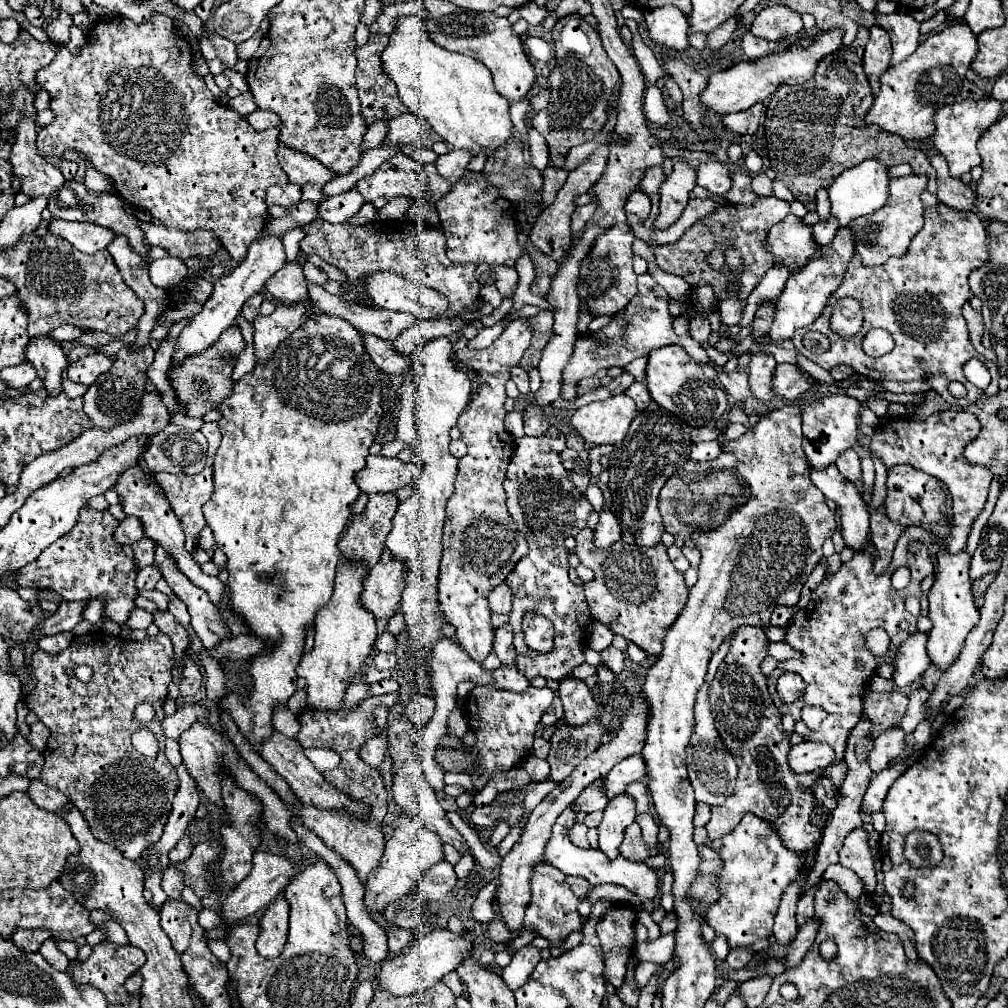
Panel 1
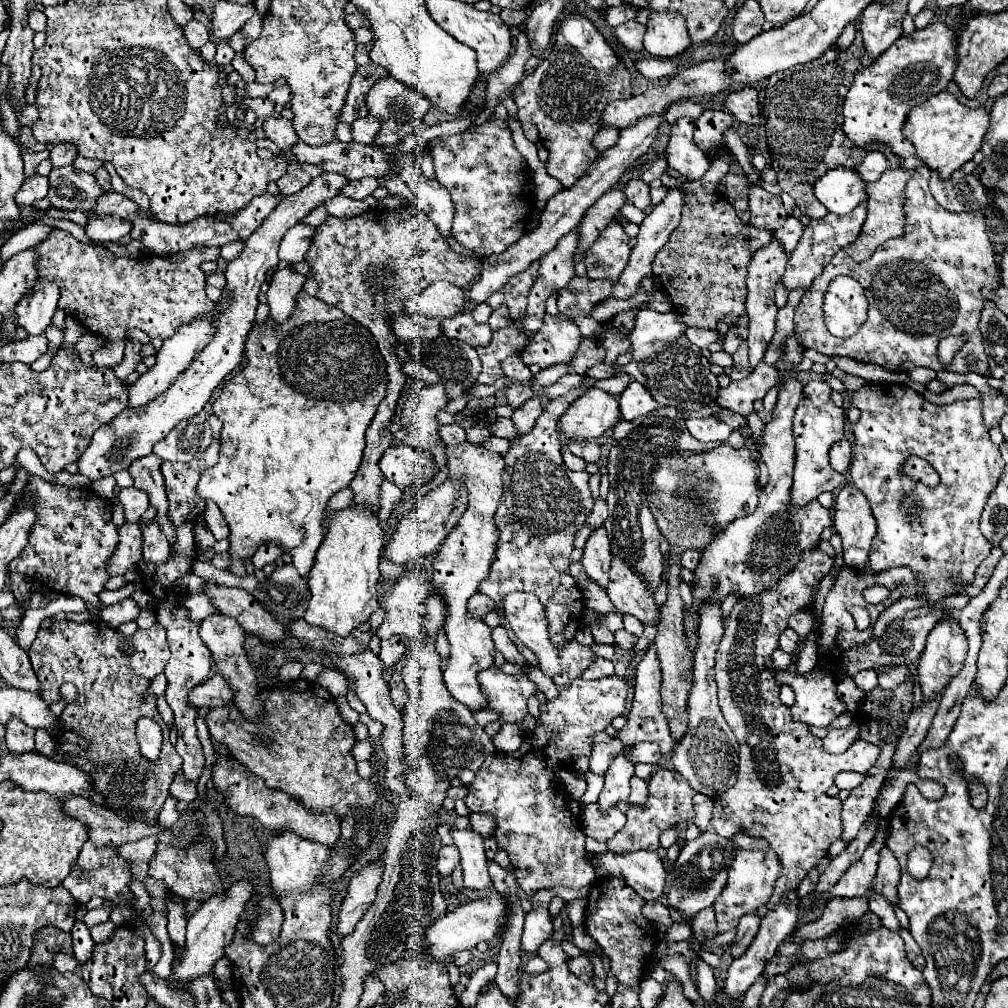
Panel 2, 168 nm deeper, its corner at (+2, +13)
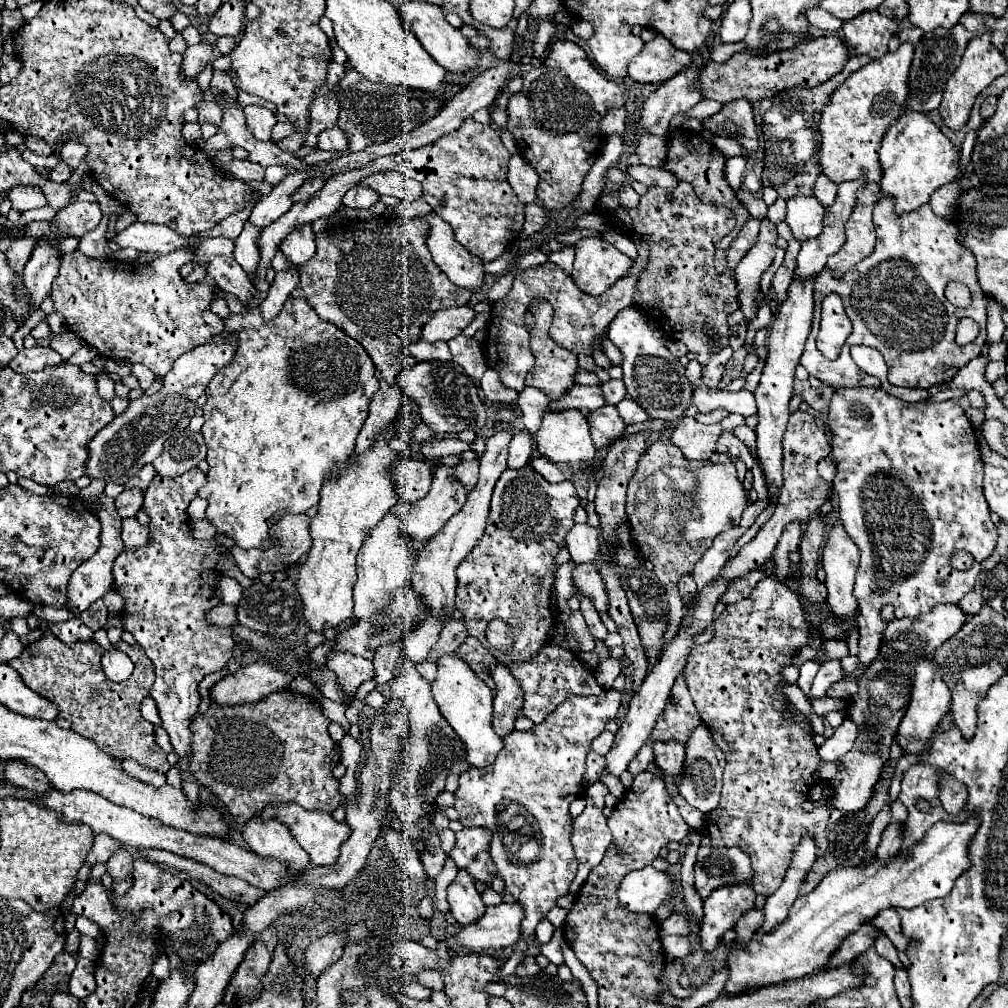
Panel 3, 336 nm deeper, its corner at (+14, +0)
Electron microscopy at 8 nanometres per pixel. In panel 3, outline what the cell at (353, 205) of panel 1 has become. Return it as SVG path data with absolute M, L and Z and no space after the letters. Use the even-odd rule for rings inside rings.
M363 185L349 189L347 195L343 197L343 205L349 209L367 209L367 207L373 207L377 201L379 201L379 195L373 193L373 189Z

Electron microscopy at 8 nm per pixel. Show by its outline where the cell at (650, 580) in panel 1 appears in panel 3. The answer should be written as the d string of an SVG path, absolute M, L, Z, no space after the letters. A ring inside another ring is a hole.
M593 563L577 565L573 571L573 583L577 587L581 587L581 591L585 591L585 595L591 597L591 601L595 603L599 613L609 611L609 597L605 591L605 583L603 583L603 579Z

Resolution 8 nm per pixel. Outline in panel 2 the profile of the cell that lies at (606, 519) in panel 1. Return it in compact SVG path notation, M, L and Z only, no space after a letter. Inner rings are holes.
M605 528L591 532L591 536L583 548L581 564L585 566L585 572L591 582L599 584L601 588L607 588L611 554L609 554L609 538L605 534Z

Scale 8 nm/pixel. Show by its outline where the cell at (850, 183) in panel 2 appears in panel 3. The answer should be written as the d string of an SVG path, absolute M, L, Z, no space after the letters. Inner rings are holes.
M815 195L809 197L793 197L787 201L787 223L793 231L793 235L799 241L805 241L809 237L817 237L823 231L823 217L827 213L827 207L823 207Z

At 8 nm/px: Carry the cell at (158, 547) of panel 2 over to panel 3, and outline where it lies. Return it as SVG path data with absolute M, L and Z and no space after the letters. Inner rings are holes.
M135 517L133 519L123 519L123 529L121 529L121 539L125 543L127 551L135 551L145 547L149 541L149 529L141 525Z

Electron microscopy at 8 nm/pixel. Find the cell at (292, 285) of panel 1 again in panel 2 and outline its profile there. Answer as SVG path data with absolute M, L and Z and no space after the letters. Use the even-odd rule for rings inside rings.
M295 226L293 230L289 230L285 234L285 238L281 240L281 248L279 248L279 258L285 260L287 264L297 264L305 258L305 252L311 246L315 228L313 226Z

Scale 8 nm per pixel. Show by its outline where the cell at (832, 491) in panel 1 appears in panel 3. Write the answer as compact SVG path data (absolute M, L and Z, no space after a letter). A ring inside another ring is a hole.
M837 521L827 537L823 549L823 569L827 573L827 605L831 615L839 619L853 617L857 599L853 595L855 573L859 567L859 547L847 535L841 521Z

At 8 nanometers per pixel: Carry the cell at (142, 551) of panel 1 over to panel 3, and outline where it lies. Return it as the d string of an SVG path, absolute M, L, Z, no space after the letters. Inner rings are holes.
M101 495L99 499L93 501L85 501L87 507L97 513L99 521L101 521L101 547L99 551L87 559L85 563L81 563L81 567L77 567L77 571L73 571L71 579L69 579L69 609L71 611L85 611L93 601L101 599L113 585L113 563L117 559L117 555L123 551L123 541L121 541L121 517L117 515L115 507L113 507L113 499L107 499L105 495Z

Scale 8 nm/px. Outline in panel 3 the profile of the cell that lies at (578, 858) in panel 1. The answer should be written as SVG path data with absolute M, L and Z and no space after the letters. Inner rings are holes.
M643 867L623 877L617 895L619 903L629 911L653 915L657 907L673 895L673 883L667 873L653 867Z

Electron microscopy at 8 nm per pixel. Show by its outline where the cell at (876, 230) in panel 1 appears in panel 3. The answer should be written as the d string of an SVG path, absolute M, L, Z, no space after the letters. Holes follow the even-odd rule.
M867 183L857 191L857 205L845 223L847 243L837 251L829 261L827 269L833 277L845 275L851 267L855 267L861 259L865 259L875 249L875 223L873 223L873 209L881 197L879 183Z

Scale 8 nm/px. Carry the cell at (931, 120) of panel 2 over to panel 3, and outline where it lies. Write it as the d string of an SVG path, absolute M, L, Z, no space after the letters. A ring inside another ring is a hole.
M905 111L905 115L901 115L901 119L897 119L897 123L893 123L893 127L885 133L879 155L885 171L881 191L895 197L897 213L909 213L925 205L937 187L955 181L959 173L959 149L941 133L927 113Z

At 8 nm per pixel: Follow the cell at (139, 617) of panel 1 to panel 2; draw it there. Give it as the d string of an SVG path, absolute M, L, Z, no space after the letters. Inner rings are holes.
M131 598L123 600L123 602L119 602L119 604L107 606L107 608L103 608L101 614L99 614L99 618L101 618L103 622L107 622L109 626L113 626L113 628L119 628L123 622L135 620L137 616L139 616L139 606L137 606Z

